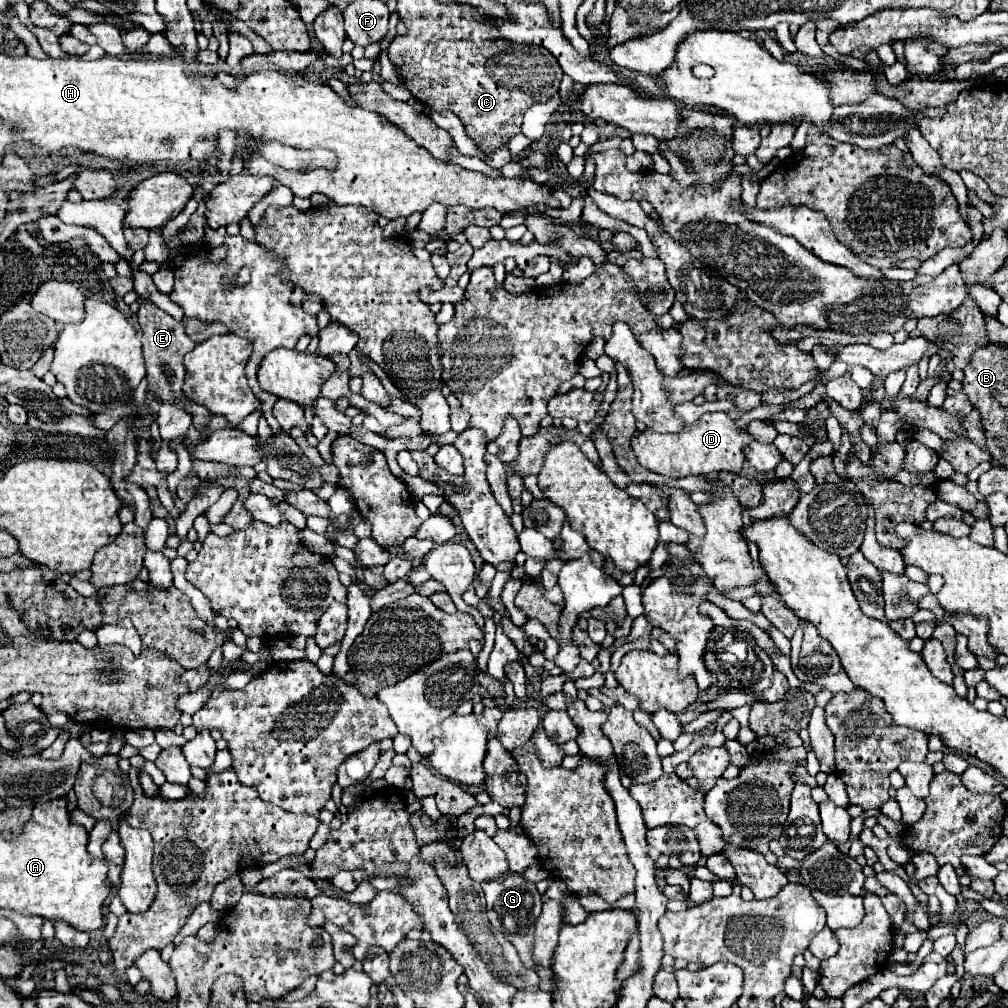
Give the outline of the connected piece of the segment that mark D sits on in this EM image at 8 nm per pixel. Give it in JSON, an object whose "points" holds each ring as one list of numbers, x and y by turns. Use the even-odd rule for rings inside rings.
{"points":[[710,412,710,414,702,414,698,422,686,426,678,434,656,434,644,430,644,432,636,432,630,442,636,460,642,468,668,478,686,478,686,476,712,476,722,470,740,474,744,464,742,448,752,440,754,438,746,430,738,428,726,416,726,412]]}

